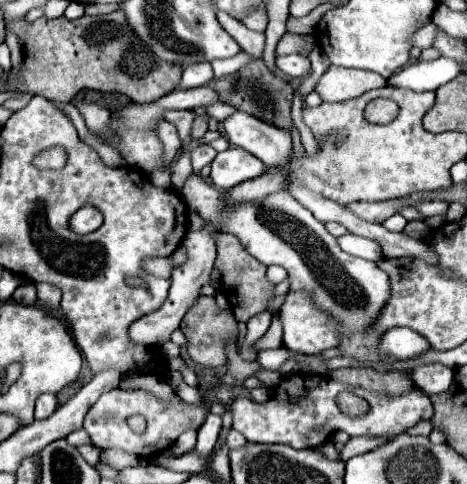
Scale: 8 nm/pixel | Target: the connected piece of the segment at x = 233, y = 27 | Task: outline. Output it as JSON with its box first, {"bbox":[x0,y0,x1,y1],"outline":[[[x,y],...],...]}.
{"bbox":[218,10,264,58],"outline":[[[218,10],[218,22],[238,42],[238,46],[244,52],[248,52],[250,56],[256,56],[256,58],[262,56],[262,50],[264,50],[264,34],[254,32],[254,30],[248,30],[242,22],[234,20],[232,16],[228,16],[226,12],[220,12],[220,10]]]}

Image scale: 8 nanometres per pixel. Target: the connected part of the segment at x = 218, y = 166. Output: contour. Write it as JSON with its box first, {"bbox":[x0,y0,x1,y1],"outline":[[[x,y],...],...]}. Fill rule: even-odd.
{"bbox":[212,148,266,190],"outline":[[[228,148],[220,152],[212,162],[212,182],[218,190],[230,190],[232,186],[256,178],[266,172],[266,166],[256,156],[244,152],[242,148]]]}

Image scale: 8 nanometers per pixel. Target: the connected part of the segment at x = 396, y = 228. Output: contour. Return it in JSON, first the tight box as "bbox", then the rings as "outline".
{"bbox":[382,214,406,232],"outline":[[[394,214],[394,216],[390,216],[388,220],[384,220],[382,224],[384,224],[384,228],[388,228],[388,230],[392,230],[392,232],[402,232],[404,226],[406,226],[406,218],[404,218],[402,214]]]}

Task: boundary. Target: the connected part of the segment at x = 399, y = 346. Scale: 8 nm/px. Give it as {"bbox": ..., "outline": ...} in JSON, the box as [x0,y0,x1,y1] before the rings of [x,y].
{"bbox":[380,326,430,360],"outline":[[[402,326],[390,328],[384,334],[382,346],[380,346],[382,352],[388,352],[400,360],[418,356],[420,352],[426,352],[428,348],[430,348],[430,344],[418,332],[414,332],[410,328],[402,328]]]}

